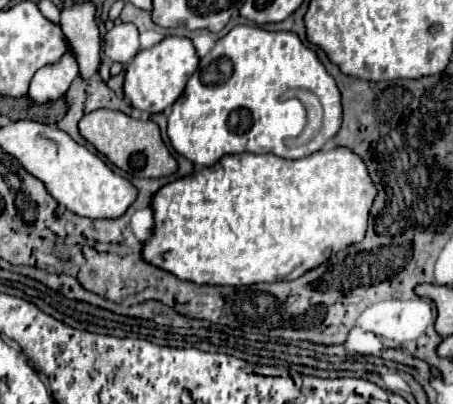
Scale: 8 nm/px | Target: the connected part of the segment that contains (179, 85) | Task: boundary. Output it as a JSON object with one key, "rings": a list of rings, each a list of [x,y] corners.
{"rings":[[[168,35],[158,45],[140,51],[130,61],[130,65],[126,67],[124,95],[132,101],[132,107],[138,111],[162,113],[180,97],[180,93],[186,87],[186,81],[198,69],[198,63],[200,63],[200,59],[198,59],[196,49],[188,37]]]}

